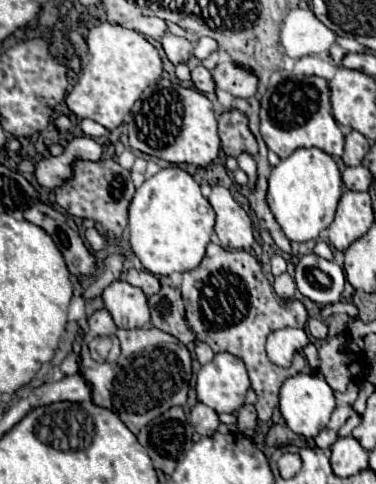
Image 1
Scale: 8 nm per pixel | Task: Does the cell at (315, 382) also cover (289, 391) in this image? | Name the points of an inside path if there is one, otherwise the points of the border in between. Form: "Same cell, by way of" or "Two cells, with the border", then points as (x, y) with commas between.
Same cell, by way of (302, 385)

